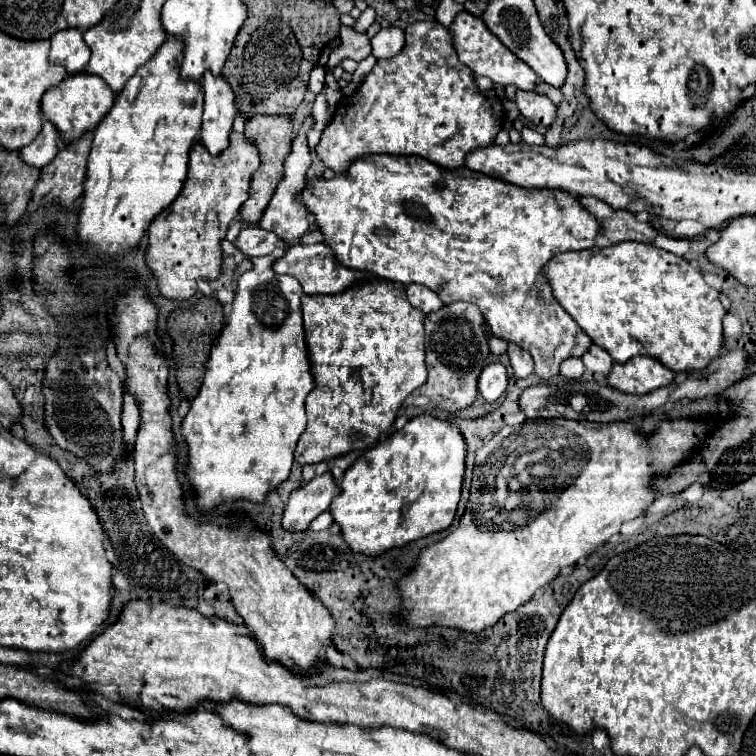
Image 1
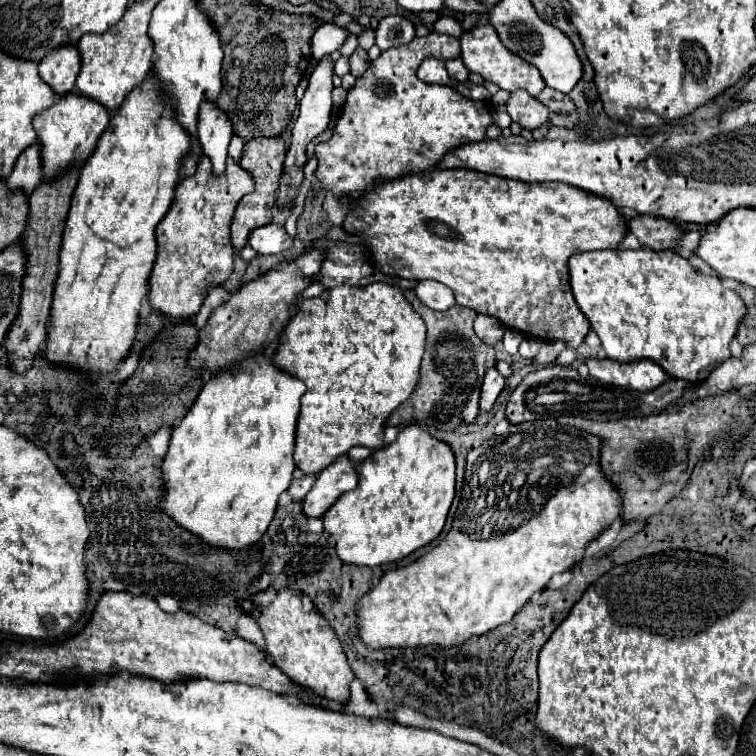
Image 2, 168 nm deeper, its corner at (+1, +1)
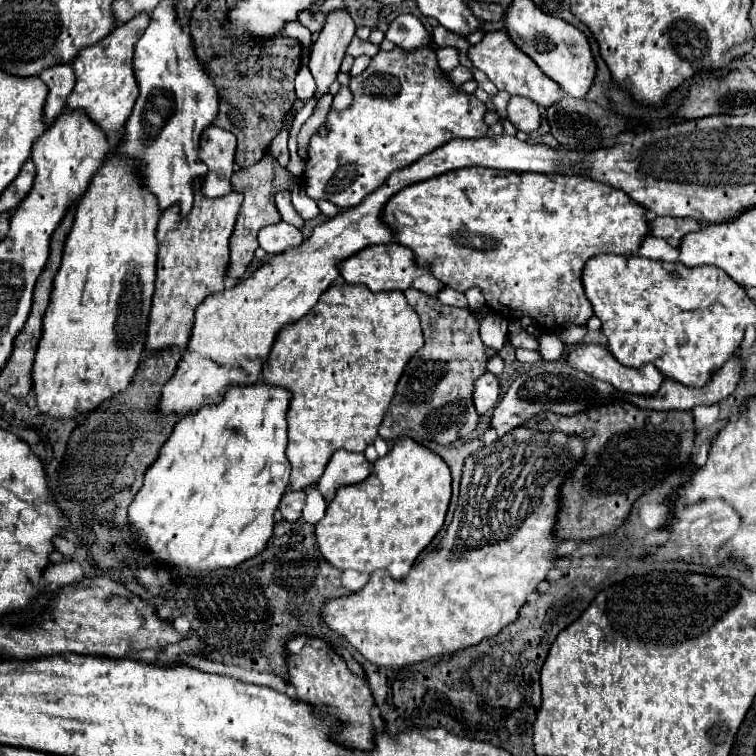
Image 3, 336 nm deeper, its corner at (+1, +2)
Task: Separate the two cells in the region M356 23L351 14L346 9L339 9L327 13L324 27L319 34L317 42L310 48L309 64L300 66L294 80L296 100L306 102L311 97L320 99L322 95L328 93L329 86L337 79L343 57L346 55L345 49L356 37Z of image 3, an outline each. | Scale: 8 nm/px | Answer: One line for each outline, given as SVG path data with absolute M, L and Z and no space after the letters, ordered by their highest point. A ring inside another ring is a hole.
M339 9L327 13L324 27L319 34L317 42L310 48L310 58L308 67L312 70L313 78L316 81L316 99L328 93L329 86L337 79L343 57L346 55L345 49L356 37L356 23L351 14L346 9Z
M308 65L300 66L294 80L296 100L306 102L316 96L316 81Z

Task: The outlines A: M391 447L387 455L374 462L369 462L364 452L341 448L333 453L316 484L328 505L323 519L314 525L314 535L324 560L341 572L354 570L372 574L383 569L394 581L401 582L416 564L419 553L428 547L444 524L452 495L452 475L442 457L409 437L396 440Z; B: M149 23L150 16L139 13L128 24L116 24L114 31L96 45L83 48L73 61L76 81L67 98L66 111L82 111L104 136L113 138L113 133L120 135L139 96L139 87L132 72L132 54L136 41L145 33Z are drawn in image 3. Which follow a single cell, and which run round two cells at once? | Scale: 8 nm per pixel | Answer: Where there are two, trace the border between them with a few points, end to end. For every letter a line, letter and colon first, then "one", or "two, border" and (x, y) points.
A: two, border (372, 462), (370, 473), (363, 480), (340, 486), (328, 502)
B: one

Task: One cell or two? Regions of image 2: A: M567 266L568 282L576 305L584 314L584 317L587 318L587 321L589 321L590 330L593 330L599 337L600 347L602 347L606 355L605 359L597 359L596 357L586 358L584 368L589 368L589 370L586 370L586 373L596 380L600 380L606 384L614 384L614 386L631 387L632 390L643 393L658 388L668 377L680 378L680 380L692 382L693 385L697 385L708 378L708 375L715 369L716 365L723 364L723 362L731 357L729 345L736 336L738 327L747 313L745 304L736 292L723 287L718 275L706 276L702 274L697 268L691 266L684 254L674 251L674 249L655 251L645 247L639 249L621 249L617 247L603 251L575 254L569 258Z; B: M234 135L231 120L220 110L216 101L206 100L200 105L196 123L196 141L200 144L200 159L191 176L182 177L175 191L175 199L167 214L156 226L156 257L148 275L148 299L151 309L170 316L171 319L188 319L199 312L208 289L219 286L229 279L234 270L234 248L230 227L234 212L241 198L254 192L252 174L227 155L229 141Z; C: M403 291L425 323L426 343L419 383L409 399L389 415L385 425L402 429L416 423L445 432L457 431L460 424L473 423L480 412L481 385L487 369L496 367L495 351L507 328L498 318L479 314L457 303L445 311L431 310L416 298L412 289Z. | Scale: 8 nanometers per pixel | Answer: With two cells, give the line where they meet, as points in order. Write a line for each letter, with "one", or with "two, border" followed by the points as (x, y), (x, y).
A: two, border (606, 358), (624, 362), (649, 358), (668, 376)
B: two, border (201, 154), (207, 156), (211, 168), (216, 174), (223, 171), (228, 156)
C: two, border (477, 312), (473, 321), (474, 332), (485, 343), (496, 348)

